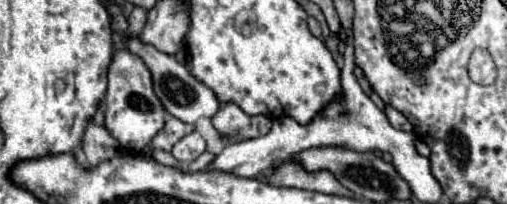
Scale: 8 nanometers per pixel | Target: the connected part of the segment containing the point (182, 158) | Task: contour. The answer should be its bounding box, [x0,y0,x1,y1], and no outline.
[172,131,206,163]

